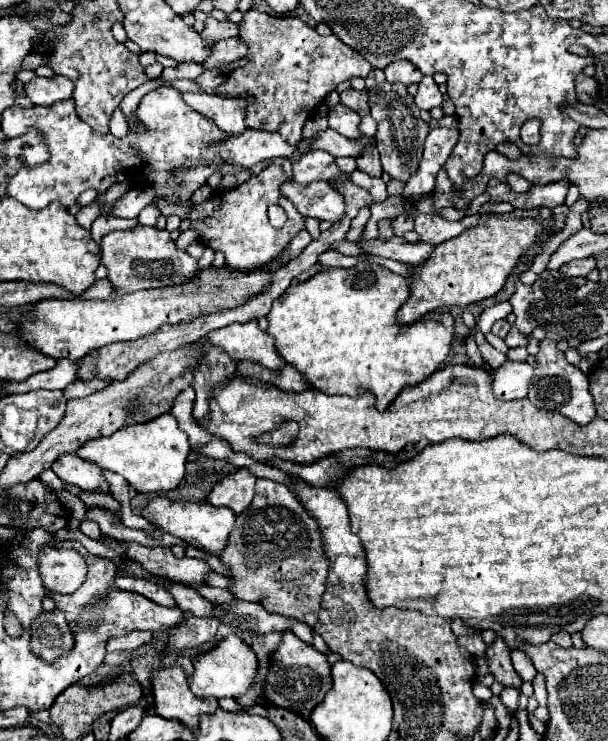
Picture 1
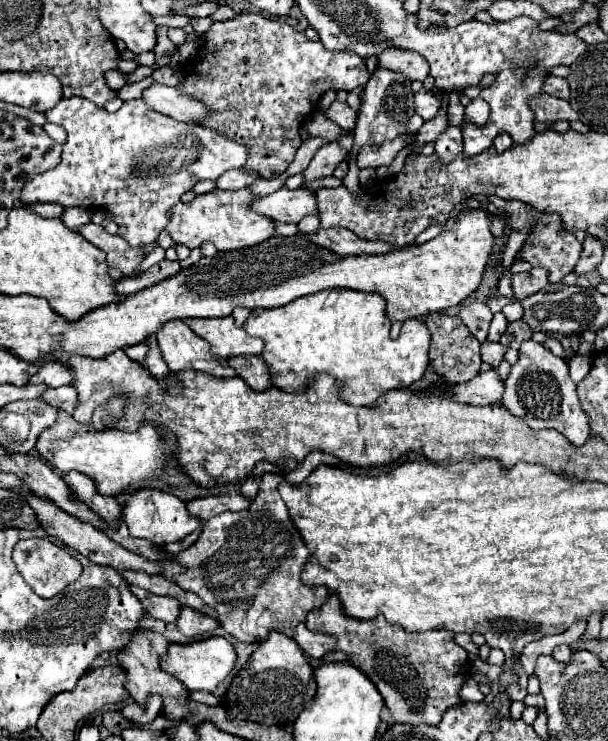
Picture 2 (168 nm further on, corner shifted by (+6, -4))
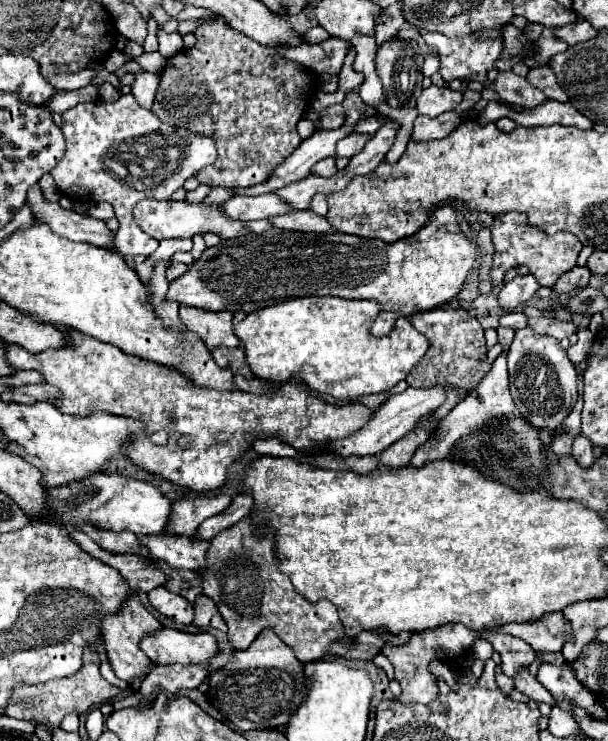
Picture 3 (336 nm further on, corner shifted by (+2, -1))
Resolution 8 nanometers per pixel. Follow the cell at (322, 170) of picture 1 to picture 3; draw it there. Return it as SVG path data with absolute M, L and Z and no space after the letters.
M350 134L346 138L342 138L336 144L336 156L334 158L352 158L354 154L358 154L364 144L370 140L370 136L360 136L360 134Z

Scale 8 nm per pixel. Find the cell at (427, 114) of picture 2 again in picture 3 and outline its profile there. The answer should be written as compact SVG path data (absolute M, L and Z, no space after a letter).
M430 86L420 94L416 110L418 110L418 114L436 118L438 114L452 110L460 100L462 100L462 92L454 92L450 88Z

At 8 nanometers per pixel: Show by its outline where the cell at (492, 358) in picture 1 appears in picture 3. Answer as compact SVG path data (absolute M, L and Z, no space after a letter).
M442 306L438 310L428 310L426 314L414 314L410 322L430 342L426 358L422 358L422 362L418 362L418 366L414 366L414 370L406 378L410 386L436 386L450 382L460 382L460 386L478 386L478 382L490 370L490 364L486 360L484 328L474 316L470 316L462 308L454 310Z

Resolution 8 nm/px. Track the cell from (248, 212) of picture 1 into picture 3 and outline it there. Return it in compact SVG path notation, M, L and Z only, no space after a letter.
M142 200L138 202L138 206L134 206L134 218L138 226L156 240L192 238L196 234L208 234L208 232L214 232L222 240L230 240L230 238L238 238L252 232L246 226L246 222L232 220L230 216L226 216L220 204L204 204L204 202L188 202L188 200L166 200L166 202Z

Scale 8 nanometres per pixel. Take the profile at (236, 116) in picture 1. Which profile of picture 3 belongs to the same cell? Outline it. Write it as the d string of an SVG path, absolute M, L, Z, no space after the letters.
M144 72L144 74L138 74L136 76L136 80L132 84L132 94L134 94L134 98L136 98L136 102L140 106L150 108L154 104L158 86L160 86L160 74Z

